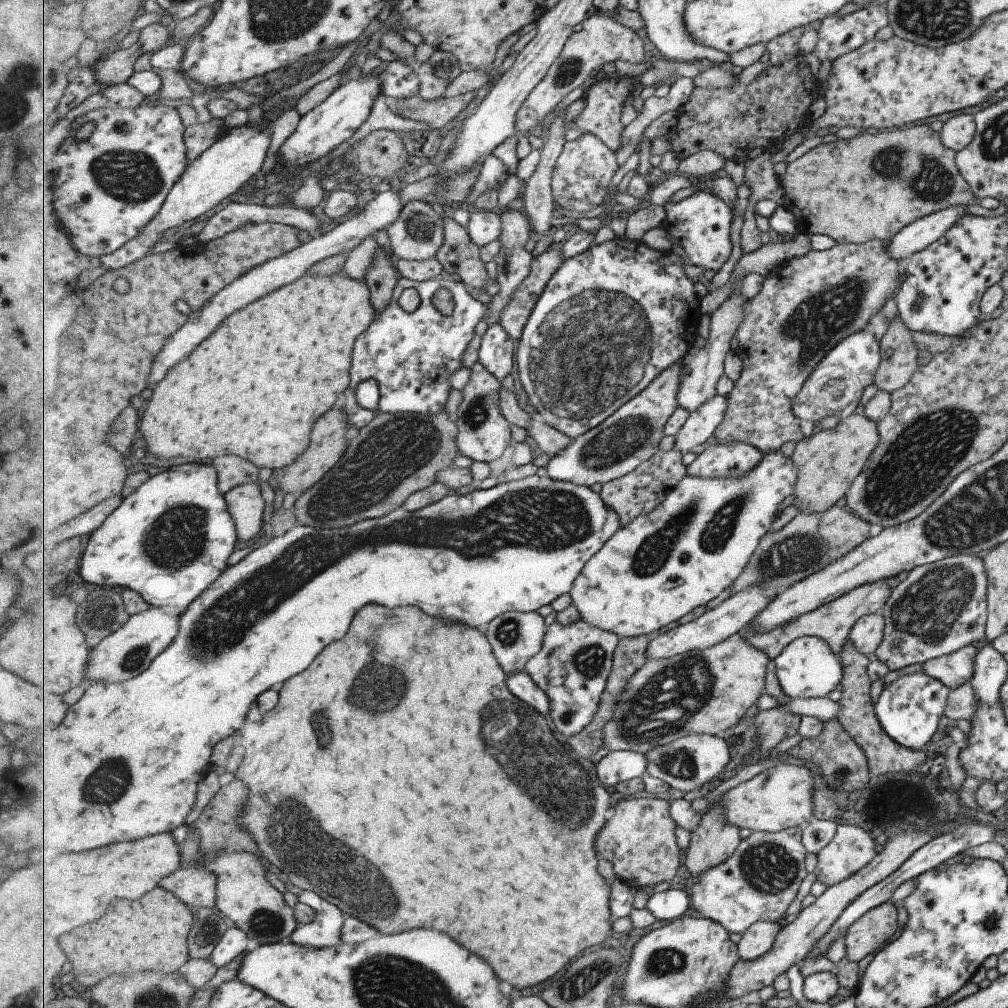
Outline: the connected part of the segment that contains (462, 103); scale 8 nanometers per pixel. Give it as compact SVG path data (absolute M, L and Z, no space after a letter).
M476 92L455 97L442 97L437 101L426 100L421 94L408 98L391 101L392 110L404 118L420 122L427 122L443 132L448 129L448 124L456 120L476 98Z

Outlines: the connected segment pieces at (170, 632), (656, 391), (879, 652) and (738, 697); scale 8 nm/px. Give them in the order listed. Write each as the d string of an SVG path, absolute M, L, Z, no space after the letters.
M153 606L150 610L133 615L120 630L107 636L95 649L92 649L86 687L96 683L123 683L138 678L176 640L180 632L180 623L180 615L170 616L162 607Z
M690 354L666 369L648 389L633 398L627 405L624 405L606 422L603 422L589 433L584 433L580 438L575 439L564 452L561 452L557 457L553 457L547 466L548 476L559 481L572 481L589 487L598 484L598 482L605 485L613 480L628 476L646 461L656 456L664 436L667 435L666 425L669 424L670 418L680 408L680 394L685 382L685 362L686 364L690 362Z
M955 554L951 557L943 558L941 561L936 561L930 564L920 565L908 572L908 576L891 590L888 600L884 603L881 610L881 615L884 617L884 630L881 645L876 649L873 658L877 658L880 662L884 662L889 666L890 671L899 671L901 668L910 665L923 665L927 660L945 655L962 648L963 646L978 642L985 638L985 630L987 625L987 586L989 578L985 569L985 564L982 558L971 554Z
M743 633L735 634L727 641L717 644L710 649L684 653L680 656L670 657L666 660L652 659L650 662L646 663L646 666L642 667L642 670L640 670L640 672L638 672L638 674L631 680L631 683L627 687L627 692L619 701L619 707L616 711L615 717L608 723L605 730L605 741L607 742L607 746L612 751L634 751L645 755L647 752L654 750L656 747L669 745L678 739L693 734L716 735L730 731L742 722L742 719L750 712L750 709L758 704L760 696L765 694L766 678L768 678L768 666L770 666L770 655L767 652L755 649Z

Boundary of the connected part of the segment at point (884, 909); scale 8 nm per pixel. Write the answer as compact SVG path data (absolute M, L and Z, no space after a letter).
M891 901L866 911L846 930L845 946L848 948L848 958L863 965L874 952L892 940L900 924L899 912Z

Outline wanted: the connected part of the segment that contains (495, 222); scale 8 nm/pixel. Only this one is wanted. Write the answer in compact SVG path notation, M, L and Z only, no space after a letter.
M471 210L468 229L472 238L481 246L500 241L503 231L503 216L493 211Z

